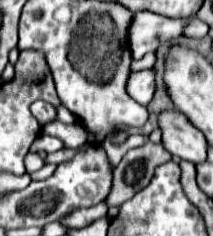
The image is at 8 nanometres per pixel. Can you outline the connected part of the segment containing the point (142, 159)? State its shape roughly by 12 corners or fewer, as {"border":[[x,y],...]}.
{"border":[[162,143],[130,149],[114,171],[108,205],[122,205],[170,159]]}

